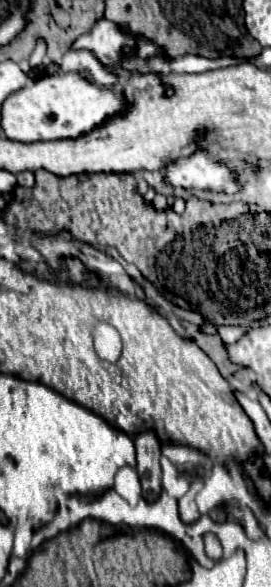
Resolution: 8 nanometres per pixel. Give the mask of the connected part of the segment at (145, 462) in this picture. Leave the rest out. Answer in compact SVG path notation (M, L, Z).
M153 431L139 433L133 443L137 451L137 473L143 487L143 499L153 503L161 495L161 443Z

